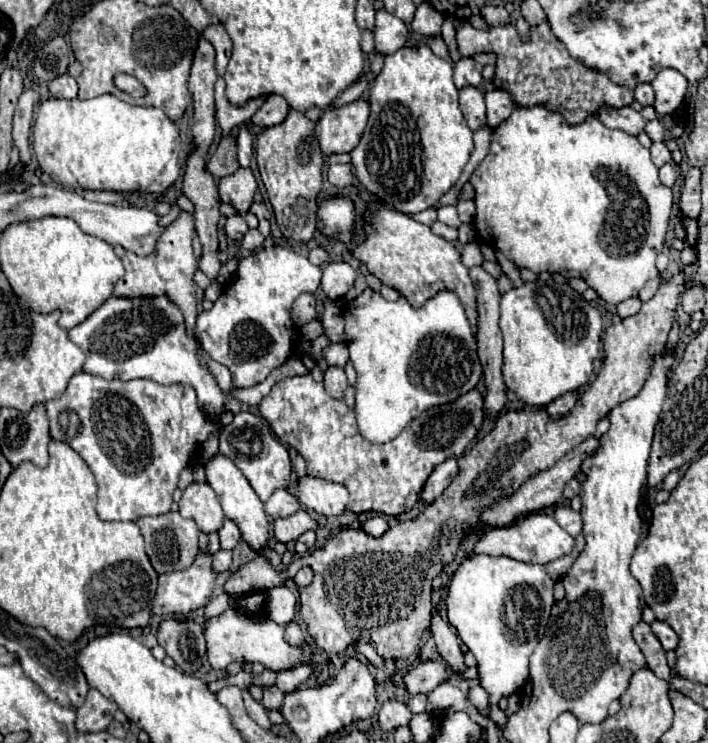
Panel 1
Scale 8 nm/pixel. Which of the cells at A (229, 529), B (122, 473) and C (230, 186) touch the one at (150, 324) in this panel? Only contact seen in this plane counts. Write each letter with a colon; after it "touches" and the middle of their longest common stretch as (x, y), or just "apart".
A: apart
B: touches (157, 383)
C: apart

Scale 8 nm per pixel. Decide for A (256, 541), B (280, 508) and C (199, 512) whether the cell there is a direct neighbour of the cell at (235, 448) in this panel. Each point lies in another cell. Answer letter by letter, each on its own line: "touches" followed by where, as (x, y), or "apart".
A: touches (243, 475)
B: touches (274, 491)
C: apart

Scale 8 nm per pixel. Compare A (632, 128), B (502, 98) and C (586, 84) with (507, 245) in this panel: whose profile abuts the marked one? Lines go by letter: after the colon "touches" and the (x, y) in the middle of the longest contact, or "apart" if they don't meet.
A: touches (614, 128)
B: touches (505, 119)
C: touches (556, 111)

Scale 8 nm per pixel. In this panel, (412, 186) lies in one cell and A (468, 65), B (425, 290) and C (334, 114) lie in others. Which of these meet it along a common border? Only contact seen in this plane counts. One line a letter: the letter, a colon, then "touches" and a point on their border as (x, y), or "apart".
A: touches (452, 77)
B: touches (395, 208)
C: touches (365, 127)

